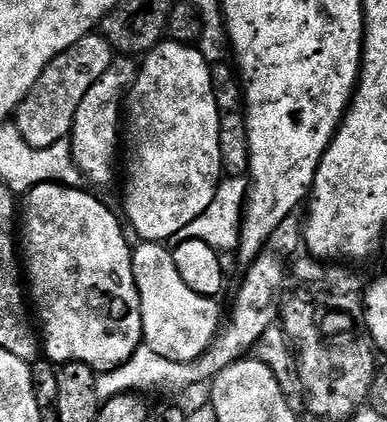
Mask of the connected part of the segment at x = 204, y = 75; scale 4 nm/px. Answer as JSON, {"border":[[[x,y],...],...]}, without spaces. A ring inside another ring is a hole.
{"border":[[[165,38],[144,53],[123,105],[123,140],[129,143],[129,157],[123,160],[123,216],[135,226],[142,241],[169,242],[172,236],[180,237],[183,228],[199,218],[215,198],[217,186],[223,179],[219,154],[220,121],[211,82],[211,65],[203,58],[200,47]]]}

